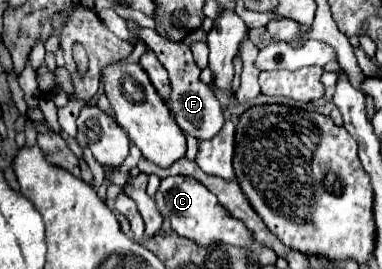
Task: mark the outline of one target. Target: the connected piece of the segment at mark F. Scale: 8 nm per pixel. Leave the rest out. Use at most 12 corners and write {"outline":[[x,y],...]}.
{"outline":[[151,28],[139,38],[169,72],[165,104],[177,126],[213,138],[223,118],[213,88],[201,80],[185,42]]}

